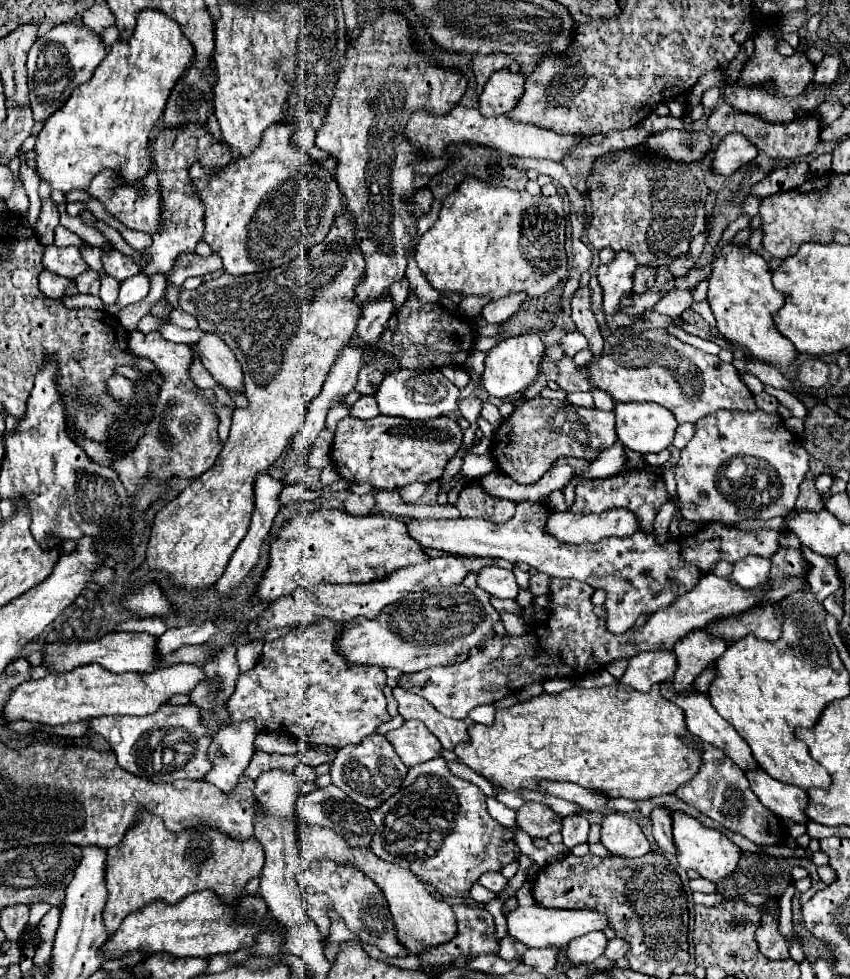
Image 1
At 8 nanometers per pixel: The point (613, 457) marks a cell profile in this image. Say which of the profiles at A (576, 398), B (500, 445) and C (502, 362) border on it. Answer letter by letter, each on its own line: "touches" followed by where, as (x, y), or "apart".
A: apart
B: touches (600, 451)
C: apart

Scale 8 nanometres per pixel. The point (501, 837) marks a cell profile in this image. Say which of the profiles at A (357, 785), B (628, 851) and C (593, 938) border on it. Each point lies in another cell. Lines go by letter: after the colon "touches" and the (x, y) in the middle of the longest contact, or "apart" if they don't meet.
A: touches (393, 794)
B: apart
C: apart

